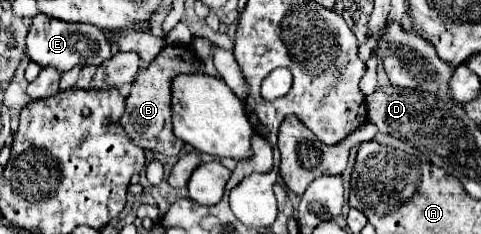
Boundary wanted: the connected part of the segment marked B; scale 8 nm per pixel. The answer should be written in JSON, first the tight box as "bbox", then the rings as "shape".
{"bbox":[121,45,203,157],"shape":[[[169,45],[149,63],[149,67],[137,73],[131,85],[131,93],[127,97],[125,115],[121,117],[121,125],[129,131],[129,137],[133,139],[133,143],[137,143],[143,149],[163,153],[167,157],[179,155],[183,141],[175,137],[173,125],[171,125],[171,97],[173,97],[171,85],[173,85],[173,77],[187,75],[187,73],[199,73],[199,71],[203,71],[203,63],[201,59],[195,57],[195,53],[189,47]]]}

